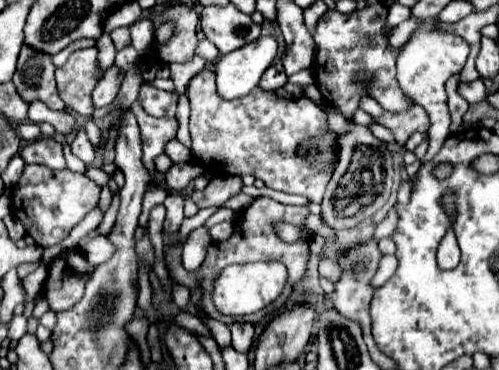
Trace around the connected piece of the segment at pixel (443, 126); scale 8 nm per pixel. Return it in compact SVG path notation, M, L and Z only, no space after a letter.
M437 18L423 20L419 28L411 34L411 38L405 42L399 58L397 58L397 80L399 86L405 90L407 96L411 96L419 106L425 108L429 114L429 150L423 156L423 164L431 162L433 156L441 150L443 142L451 134L451 118L449 118L449 108L447 108L447 94L445 94L445 82L453 76L459 74L465 66L465 60L469 56L469 44L453 34L447 32L437 32L435 30Z

